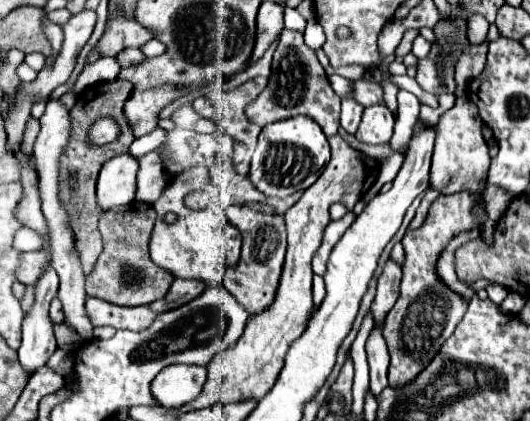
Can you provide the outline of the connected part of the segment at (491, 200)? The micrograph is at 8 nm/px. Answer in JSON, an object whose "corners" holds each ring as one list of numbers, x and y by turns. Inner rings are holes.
{"corners":[[487,184,487,188,483,190,483,198,485,198,487,216,489,216,491,220,495,220,495,222,497,222,497,220,501,218,501,214,505,212,507,204,511,202,513,194,509,194,509,192,505,192,505,190,501,190,501,188,497,188,497,186,493,186,493,184]]}

